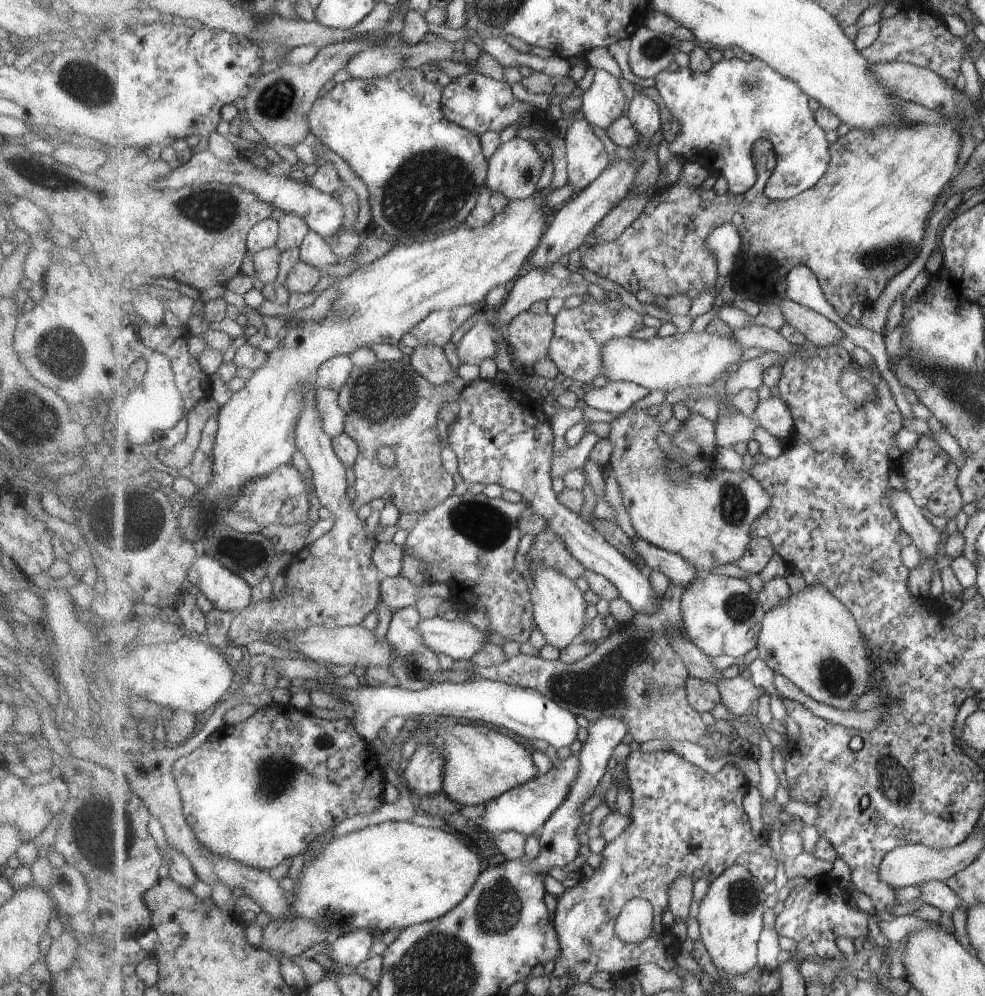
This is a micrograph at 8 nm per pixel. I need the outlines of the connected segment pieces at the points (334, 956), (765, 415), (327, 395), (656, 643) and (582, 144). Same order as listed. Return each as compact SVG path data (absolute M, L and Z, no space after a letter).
M355 930L351 934L337 938L333 944L329 943L324 954L335 963L340 962L354 968L371 956L375 942L374 934L370 931Z
M780 395L761 399L755 414L755 419L761 427L778 439L787 438L790 432L793 432L794 413L791 412L791 406Z
M321 389L317 390L317 406L323 416L323 428L329 438L339 436L345 430L345 420L347 412L339 404L339 393L335 390Z
M635 622L621 623L618 630L585 660L567 664L563 660L518 654L499 666L469 666L476 678L489 679L523 688L535 689L570 710L595 722L601 716L627 720L629 733L638 743L657 738L692 743L709 736L701 713L687 698L689 669L673 650L669 636L649 628L639 630Z
M583 115L570 120L565 136L568 162L568 181L574 187L574 194L584 191L610 167L609 152L595 128Z

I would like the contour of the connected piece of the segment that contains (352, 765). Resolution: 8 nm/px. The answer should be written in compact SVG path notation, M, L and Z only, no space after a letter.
M273 703L269 707L257 709L251 717L243 720L243 722L220 726L219 730L212 734L211 738L206 740L198 749L195 749L191 754L182 756L174 764L173 772L177 786L181 790L183 810L187 822L195 831L198 841L217 854L229 856L233 862L268 871L270 868L282 864L289 856L297 856L303 852L311 842L330 828L333 829L341 824L345 818L371 813L380 805L385 804L383 790L385 790L387 780L385 780L385 772L381 770L376 757L377 755L373 752L370 743L358 733L355 725L351 724L351 719L323 720L289 704Z

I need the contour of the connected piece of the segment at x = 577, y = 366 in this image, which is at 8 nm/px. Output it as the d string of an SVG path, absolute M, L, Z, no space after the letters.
M597 302L583 303L576 308L569 308L569 310L561 309L557 316L555 337L551 342L551 359L557 364L560 373L565 377L569 377L576 383L577 387L587 388L593 380L603 375L603 346L609 344L615 338L632 337L633 332L637 332L637 330L641 330L644 327L643 315L635 312L635 310L631 310L629 306L624 304L619 312L611 311Z

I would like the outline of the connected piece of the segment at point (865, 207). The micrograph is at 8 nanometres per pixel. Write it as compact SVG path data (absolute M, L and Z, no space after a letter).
M954 113L945 115L942 122L935 124L907 122L880 127L878 131L850 129L830 146L832 158L827 174L813 188L785 200L773 200L766 195L763 172L759 172L759 182L749 191L741 195L731 192L721 195L702 186L709 168L686 163L681 180L669 188L659 189L649 200L643 214L616 240L603 242L582 252L582 266L633 294L639 290L649 290L655 295L667 297L681 294L693 301L699 298L707 276L711 276L711 252L707 252L707 238L716 228L735 224L741 232L741 248L751 248L754 257L749 270L732 276L733 289L739 292L739 296L757 293L773 295L773 288L786 280L795 266L803 265L813 270L829 304L839 316L845 317L856 304L871 306L889 282L909 268L909 264L913 264L913 260L921 254L933 204L939 200L945 186L958 170L963 148L961 128L966 122L961 113Z

